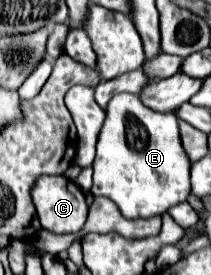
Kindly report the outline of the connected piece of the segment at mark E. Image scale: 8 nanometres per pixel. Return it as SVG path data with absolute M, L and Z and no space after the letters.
M116 94L108 108L98 136L94 168L94 196L106 196L126 218L152 218L186 202L192 192L190 166L180 142L178 118L144 106L136 94Z

